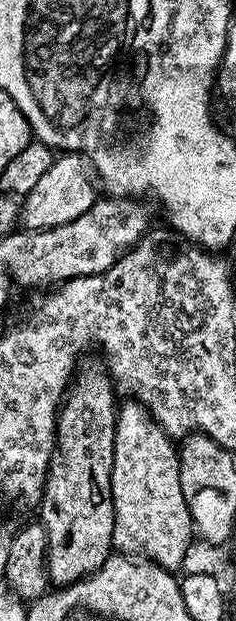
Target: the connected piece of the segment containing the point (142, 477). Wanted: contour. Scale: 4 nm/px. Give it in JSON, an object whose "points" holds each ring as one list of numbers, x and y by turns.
{"points":[[134,399,124,400,118,406,111,498,115,512,112,546,127,555,142,555,163,569,178,570,178,565,186,559,187,552,191,549,191,537,193,538,191,512,185,503,185,491,181,491,179,449,176,442,152,419,148,409]]}

